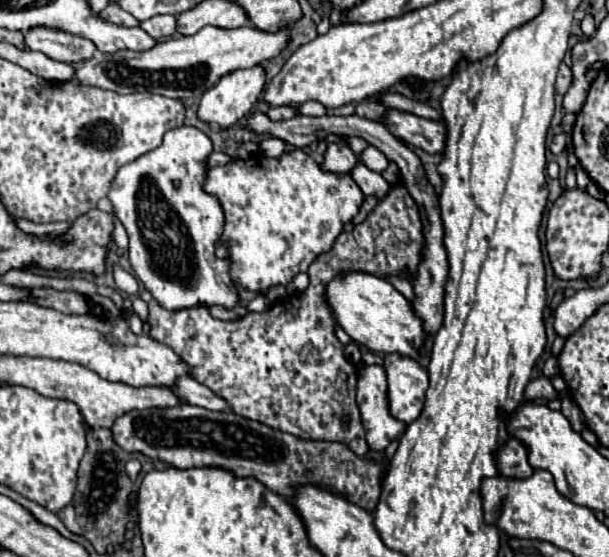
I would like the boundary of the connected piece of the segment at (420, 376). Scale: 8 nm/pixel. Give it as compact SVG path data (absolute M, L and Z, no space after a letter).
M388 354L384 358L388 378L388 406L390 414L404 424L414 422L424 406L424 392L428 388L428 372L412 358Z

